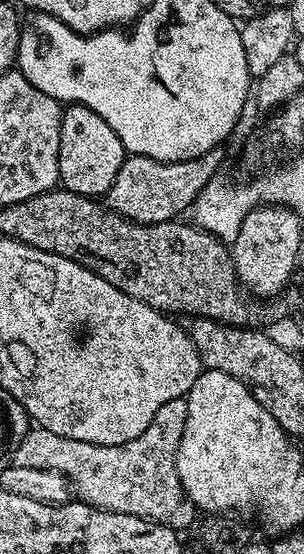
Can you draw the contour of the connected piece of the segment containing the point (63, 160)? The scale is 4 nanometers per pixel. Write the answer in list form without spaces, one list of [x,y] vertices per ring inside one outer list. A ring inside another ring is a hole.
[[[73,103],[64,107],[62,137],[58,145],[58,169],[63,190],[89,197],[104,197],[118,176],[126,152],[118,133],[94,113],[94,109]]]

